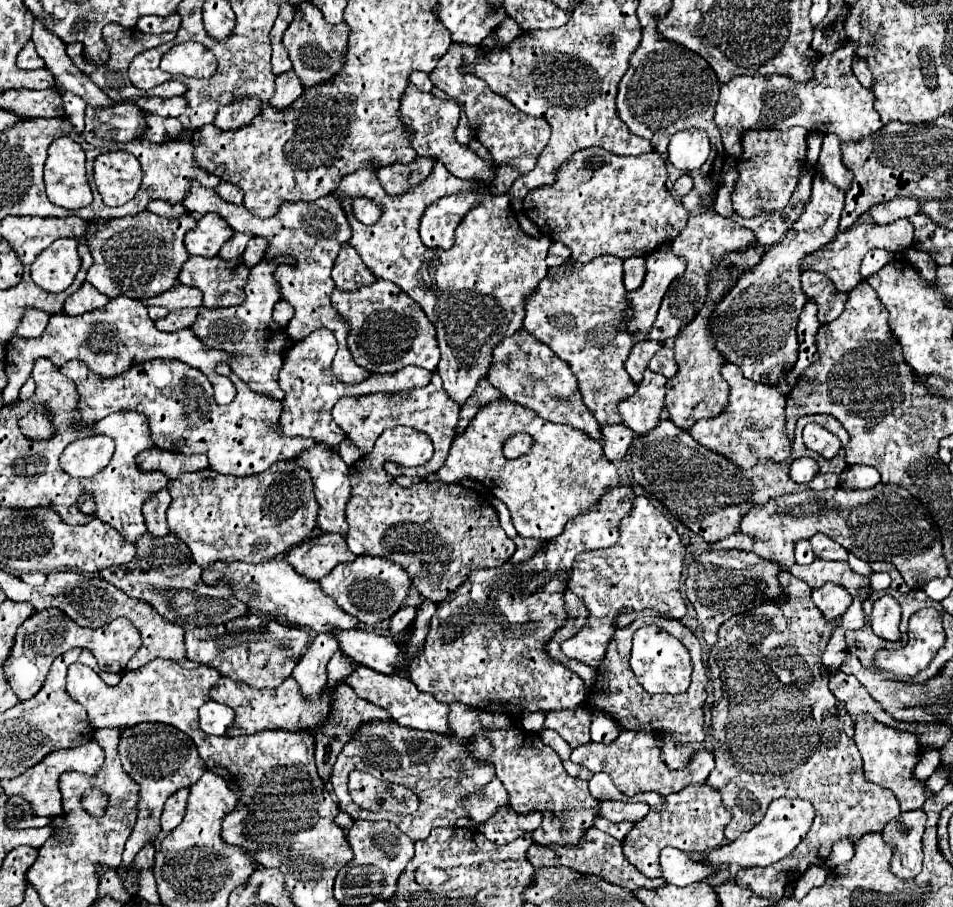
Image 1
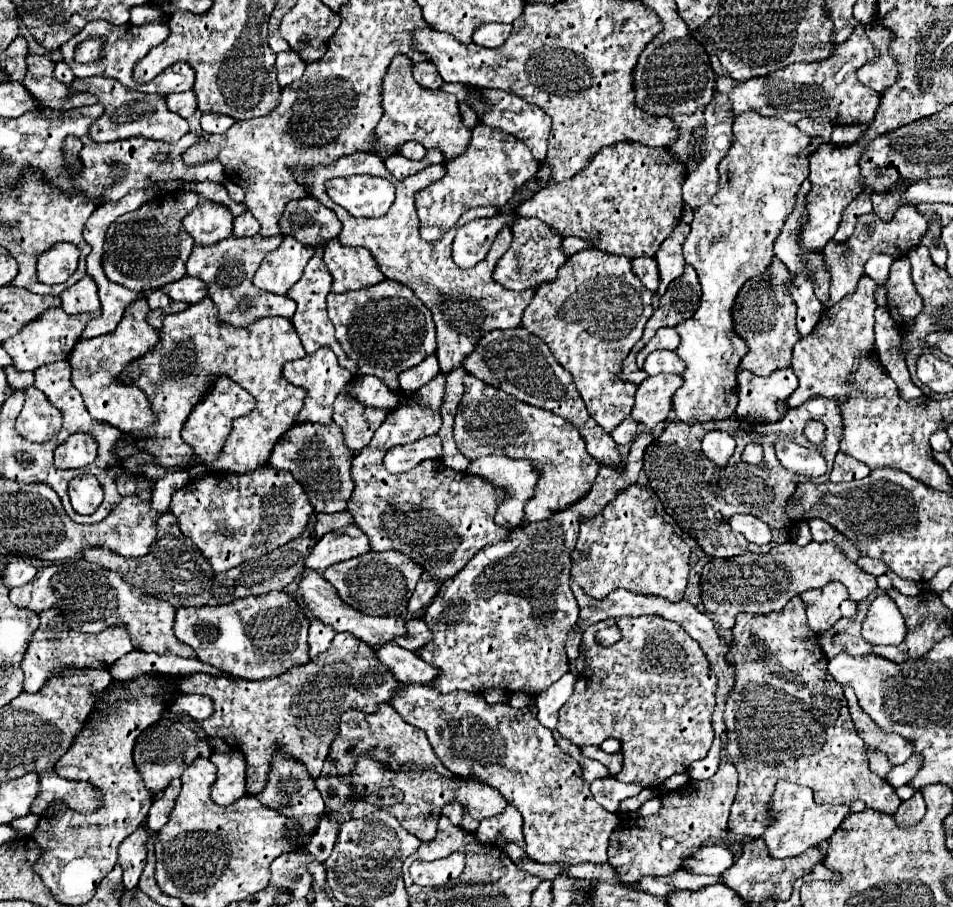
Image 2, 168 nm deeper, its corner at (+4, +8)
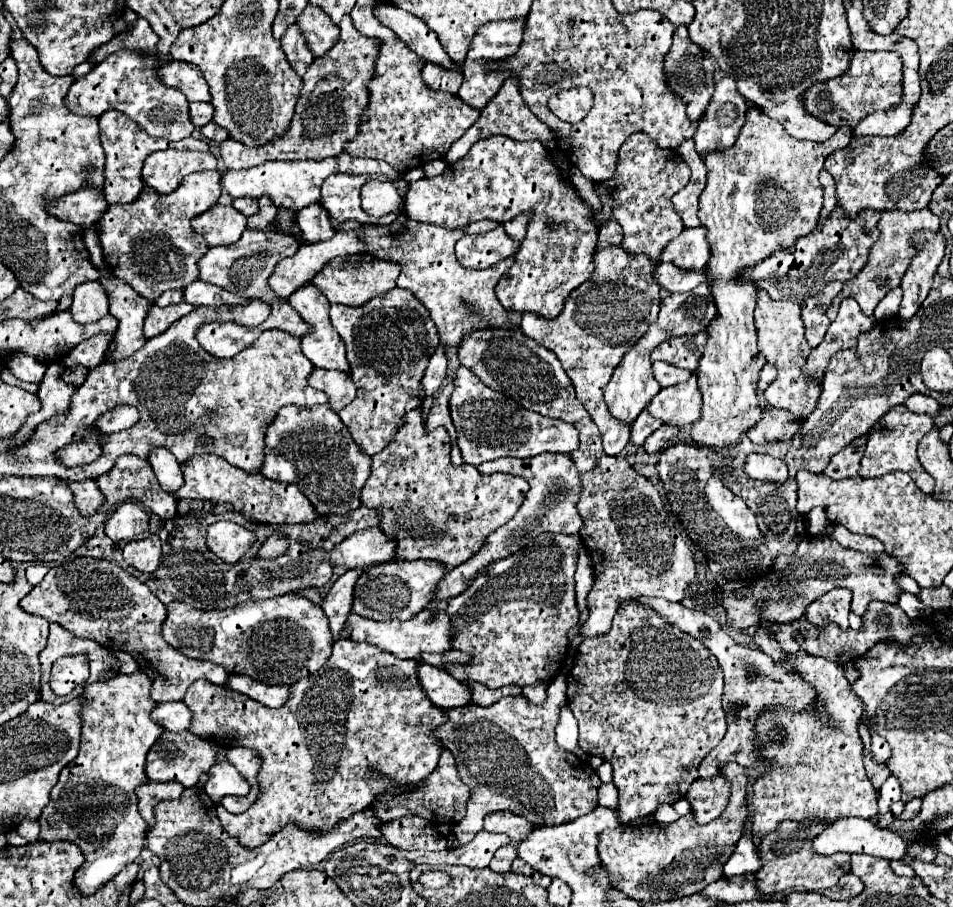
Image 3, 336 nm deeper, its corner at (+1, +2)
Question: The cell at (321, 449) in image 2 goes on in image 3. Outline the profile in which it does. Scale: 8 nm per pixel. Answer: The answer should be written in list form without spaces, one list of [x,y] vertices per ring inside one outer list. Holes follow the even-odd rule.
[[[327,404],[313,410],[285,406],[267,430],[267,458],[259,472],[275,482],[297,484],[321,516],[347,514],[361,506],[359,494],[371,472],[371,456],[361,454],[347,426]]]

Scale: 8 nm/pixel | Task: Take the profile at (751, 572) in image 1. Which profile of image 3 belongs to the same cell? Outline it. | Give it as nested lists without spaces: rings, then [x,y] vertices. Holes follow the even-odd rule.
[[[831,538],[803,540],[793,556],[779,556],[771,564],[769,572],[751,580],[727,580],[719,590],[719,600],[727,616],[727,624],[735,630],[745,630],[763,620],[767,622],[793,622],[799,620],[805,608],[833,588],[849,588],[853,594],[853,612],[861,616],[871,600],[897,602],[899,588],[895,576],[901,574],[901,566],[895,558],[869,552],[855,552],[843,548]]]

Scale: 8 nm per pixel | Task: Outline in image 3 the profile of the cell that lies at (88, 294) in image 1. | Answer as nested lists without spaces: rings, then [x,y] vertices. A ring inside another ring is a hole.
[[[99,280],[87,282],[83,286],[77,286],[73,292],[73,304],[71,304],[73,320],[79,324],[97,322],[109,312],[107,292]]]

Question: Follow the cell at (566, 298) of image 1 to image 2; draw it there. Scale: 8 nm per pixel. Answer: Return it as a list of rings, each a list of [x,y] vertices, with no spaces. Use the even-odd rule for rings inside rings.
[[[588,248],[576,252],[568,258],[568,262],[560,268],[554,282],[542,284],[526,312],[522,314],[522,328],[542,338],[554,352],[554,358],[560,362],[564,370],[568,370],[576,382],[576,388],[588,408],[588,412],[608,430],[612,432],[632,410],[636,386],[630,382],[616,380],[620,374],[622,360],[630,354],[632,346],[640,340],[646,322],[652,316],[652,296],[644,284],[640,284],[638,276],[632,272],[632,260],[626,256],[608,254],[604,250]]]

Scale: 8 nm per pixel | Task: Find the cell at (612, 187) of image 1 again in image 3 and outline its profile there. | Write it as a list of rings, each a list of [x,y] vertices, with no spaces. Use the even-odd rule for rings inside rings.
[[[633,134],[619,148],[619,160],[615,174],[595,184],[595,192],[601,200],[601,210],[593,210],[591,220],[595,226],[617,222],[623,228],[621,248],[629,254],[645,254],[651,262],[657,262],[667,242],[683,232],[683,220],[673,208],[671,198],[689,182],[689,168],[675,150],[663,150],[651,142],[645,134]]]

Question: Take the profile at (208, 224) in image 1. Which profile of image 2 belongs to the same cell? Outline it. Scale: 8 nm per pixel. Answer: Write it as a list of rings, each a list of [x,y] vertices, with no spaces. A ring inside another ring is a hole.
[[[200,202],[184,220],[184,228],[200,246],[216,244],[232,236],[232,214],[216,202]]]

